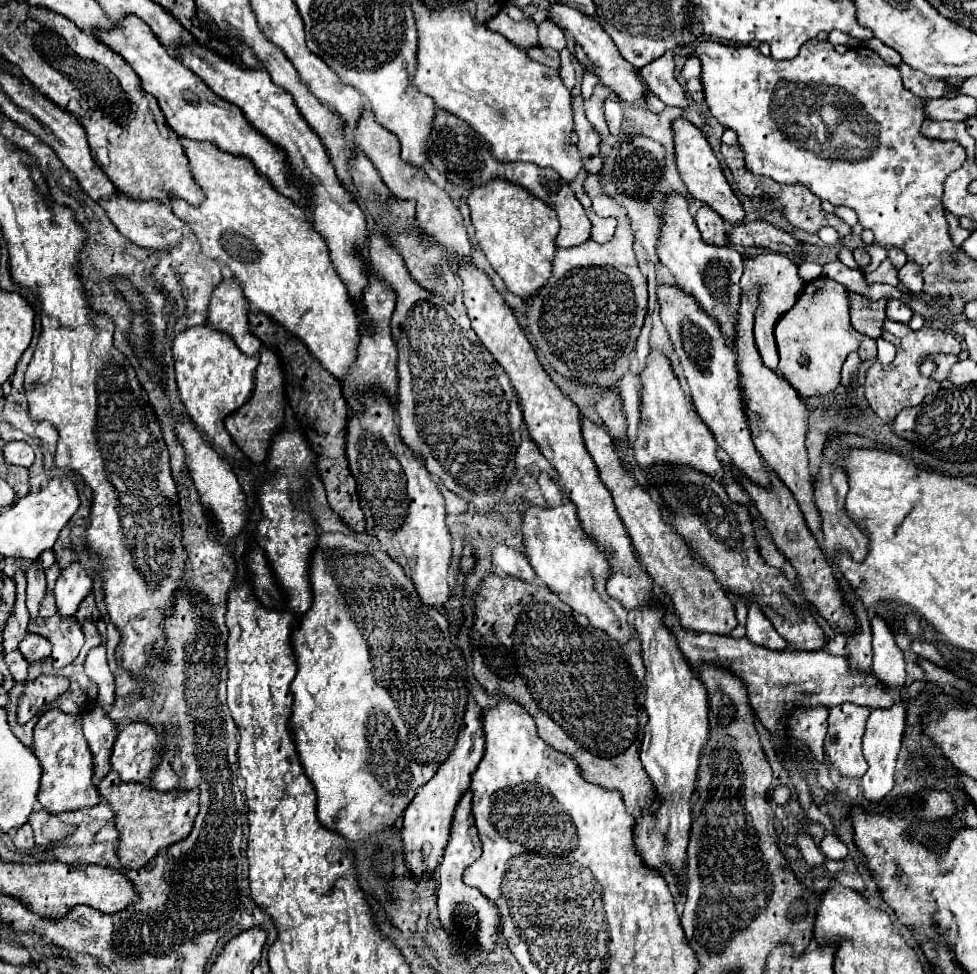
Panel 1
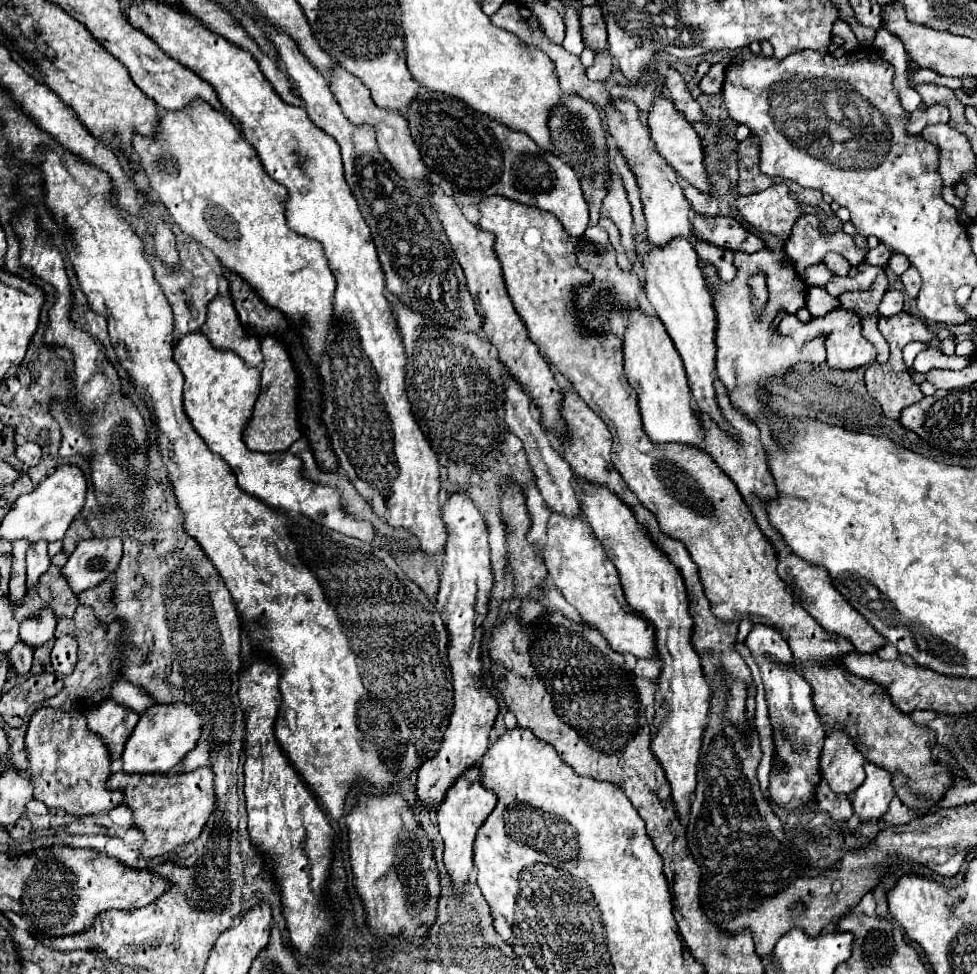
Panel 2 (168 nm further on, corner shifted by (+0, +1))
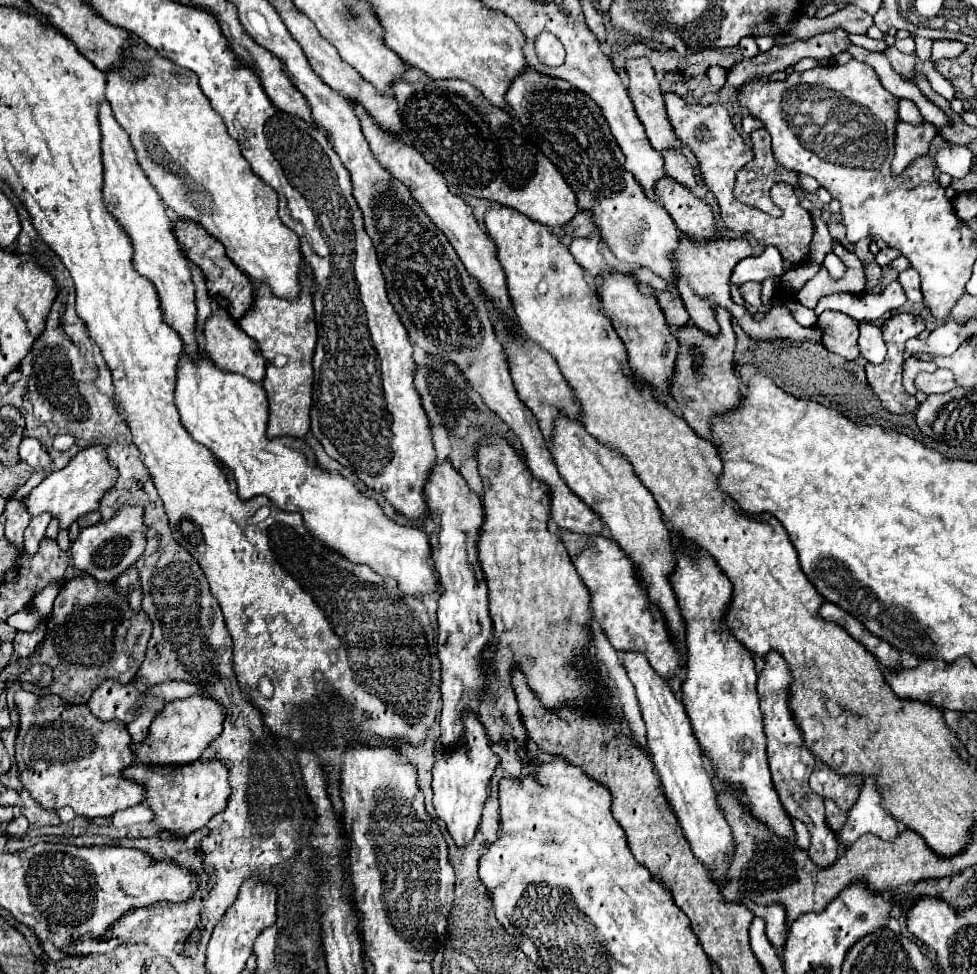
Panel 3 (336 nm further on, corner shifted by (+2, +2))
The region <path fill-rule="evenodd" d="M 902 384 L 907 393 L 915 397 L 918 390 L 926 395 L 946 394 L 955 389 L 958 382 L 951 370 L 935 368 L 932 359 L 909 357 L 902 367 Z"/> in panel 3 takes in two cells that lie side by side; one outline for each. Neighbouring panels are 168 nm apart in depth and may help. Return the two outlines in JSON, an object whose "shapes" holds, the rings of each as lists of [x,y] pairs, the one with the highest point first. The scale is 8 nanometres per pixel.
{"shapes":[[[[909,357],[904,360],[902,367],[902,384],[908,394],[915,397],[917,391],[914,386],[914,378],[919,372],[933,373],[935,371],[934,361],[927,358],[912,358]]],[[[935,368],[933,373],[919,372],[914,378],[916,390],[925,392],[926,395],[946,394],[957,385],[953,372],[942,368]]]]}

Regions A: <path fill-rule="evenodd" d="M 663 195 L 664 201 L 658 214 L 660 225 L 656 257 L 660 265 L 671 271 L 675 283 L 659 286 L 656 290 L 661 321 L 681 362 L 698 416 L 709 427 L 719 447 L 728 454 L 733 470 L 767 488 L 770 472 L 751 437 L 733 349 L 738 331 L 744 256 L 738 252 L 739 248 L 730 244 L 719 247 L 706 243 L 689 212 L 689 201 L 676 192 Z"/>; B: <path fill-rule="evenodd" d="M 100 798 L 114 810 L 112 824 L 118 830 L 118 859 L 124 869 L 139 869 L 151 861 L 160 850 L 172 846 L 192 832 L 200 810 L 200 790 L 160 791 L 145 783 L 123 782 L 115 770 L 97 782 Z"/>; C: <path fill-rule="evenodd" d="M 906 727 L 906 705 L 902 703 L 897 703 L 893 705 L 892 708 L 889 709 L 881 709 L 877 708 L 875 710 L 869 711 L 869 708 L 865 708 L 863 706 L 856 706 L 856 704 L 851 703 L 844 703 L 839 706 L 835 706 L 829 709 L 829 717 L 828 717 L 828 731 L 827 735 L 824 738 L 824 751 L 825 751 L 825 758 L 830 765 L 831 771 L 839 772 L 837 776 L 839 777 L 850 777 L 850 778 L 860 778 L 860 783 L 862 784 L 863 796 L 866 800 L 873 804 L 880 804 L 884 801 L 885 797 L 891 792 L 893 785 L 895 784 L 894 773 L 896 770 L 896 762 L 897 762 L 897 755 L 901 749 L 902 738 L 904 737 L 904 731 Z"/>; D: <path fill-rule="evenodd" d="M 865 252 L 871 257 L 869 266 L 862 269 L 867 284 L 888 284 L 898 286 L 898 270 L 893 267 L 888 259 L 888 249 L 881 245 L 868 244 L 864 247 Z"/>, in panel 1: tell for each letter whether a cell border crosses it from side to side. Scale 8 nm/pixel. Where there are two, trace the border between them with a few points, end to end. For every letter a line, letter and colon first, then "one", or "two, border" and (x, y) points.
A: two, border (675, 282), (718, 324), (726, 343), (732, 348)
B: one
C: two, border (870, 711), (861, 739), (861, 752), (866, 761), (867, 769), (860, 779)
D: two, border (887, 259), (876, 268), (864, 274)

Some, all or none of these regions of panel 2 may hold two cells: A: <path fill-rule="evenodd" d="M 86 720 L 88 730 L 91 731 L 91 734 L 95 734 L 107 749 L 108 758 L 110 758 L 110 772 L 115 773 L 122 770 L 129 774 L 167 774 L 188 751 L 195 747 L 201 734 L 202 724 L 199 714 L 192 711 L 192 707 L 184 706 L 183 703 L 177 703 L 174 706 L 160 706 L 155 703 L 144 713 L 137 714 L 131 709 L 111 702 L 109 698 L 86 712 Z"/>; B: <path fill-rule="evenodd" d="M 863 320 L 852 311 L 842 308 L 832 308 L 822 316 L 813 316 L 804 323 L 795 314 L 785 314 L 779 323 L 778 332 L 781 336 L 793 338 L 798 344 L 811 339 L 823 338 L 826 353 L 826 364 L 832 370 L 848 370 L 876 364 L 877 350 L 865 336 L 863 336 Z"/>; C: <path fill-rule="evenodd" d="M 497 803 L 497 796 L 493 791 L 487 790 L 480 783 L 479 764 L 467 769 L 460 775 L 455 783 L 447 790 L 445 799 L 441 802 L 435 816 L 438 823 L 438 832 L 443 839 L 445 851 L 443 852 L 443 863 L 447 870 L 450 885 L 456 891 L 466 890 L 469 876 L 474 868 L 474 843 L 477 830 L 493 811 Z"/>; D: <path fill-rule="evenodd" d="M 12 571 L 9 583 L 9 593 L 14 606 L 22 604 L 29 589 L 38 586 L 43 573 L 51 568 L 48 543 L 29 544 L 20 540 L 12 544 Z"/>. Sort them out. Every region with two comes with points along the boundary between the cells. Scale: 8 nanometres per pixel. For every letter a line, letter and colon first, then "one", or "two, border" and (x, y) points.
A: two, border (140, 714), (120, 754), (122, 769)
B: one
C: one
D: two, border (30, 544), (25, 554), (25, 584), (29, 588)

